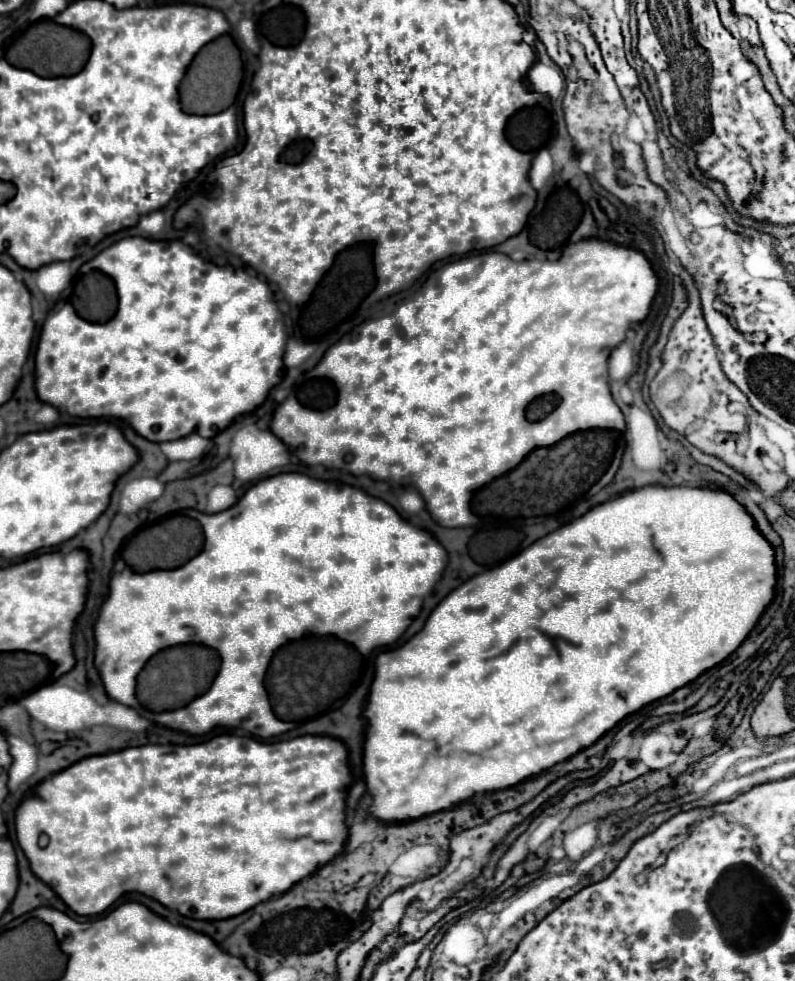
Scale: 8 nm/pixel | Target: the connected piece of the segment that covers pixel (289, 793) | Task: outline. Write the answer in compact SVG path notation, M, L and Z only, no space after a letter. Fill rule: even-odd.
M219 735L211 741L197 745L143 745L129 747L105 755L85 757L71 767L51 775L41 781L35 789L31 789L15 811L15 831L17 841L23 853L29 859L29 867L37 879L49 885L63 903L77 915L101 915L105 913L119 897L125 893L143 893L167 909L173 909L185 917L193 919L227 919L241 915L255 907L261 901L267 901L273 895L281 895L297 883L297 879L305 879L321 867L321 863L329 863L343 853L347 841L345 827L345 787L351 783L351 775L347 769L347 749L341 741L317 735L303 735L291 741L277 743L259 743L251 737L237 735ZM45 833L49 837L49 845L45 849L39 847L39 837Z

